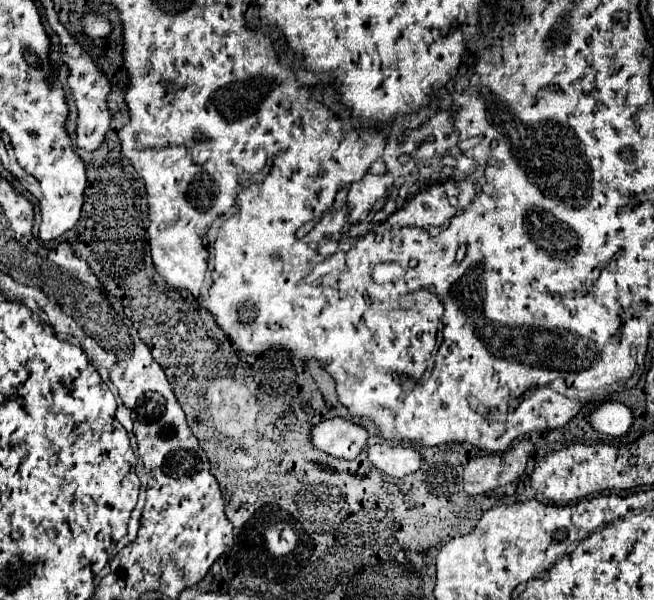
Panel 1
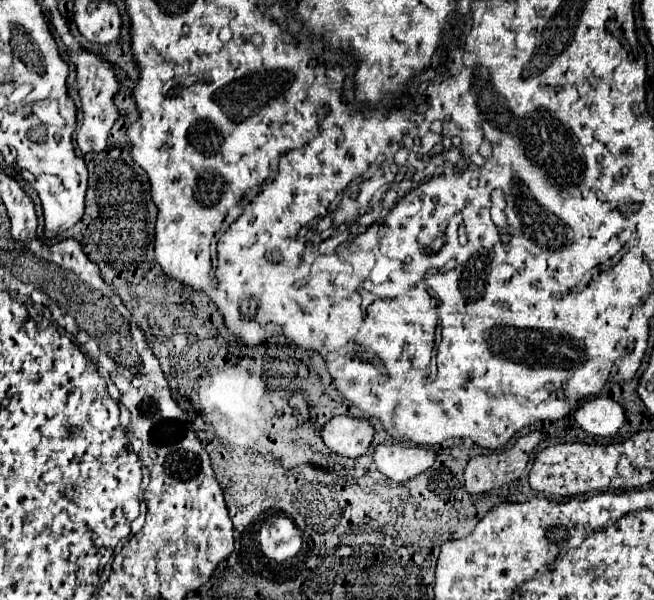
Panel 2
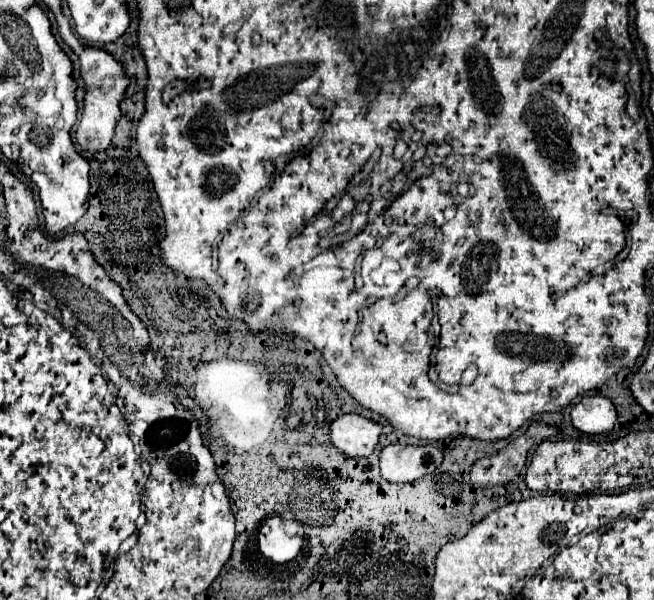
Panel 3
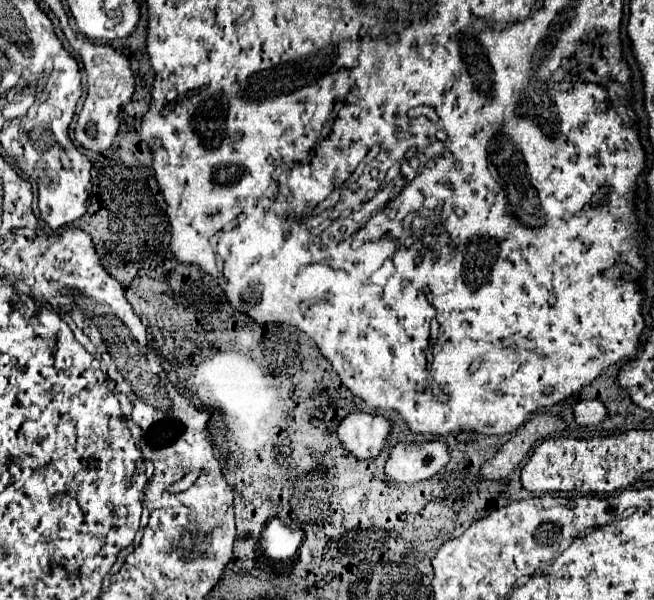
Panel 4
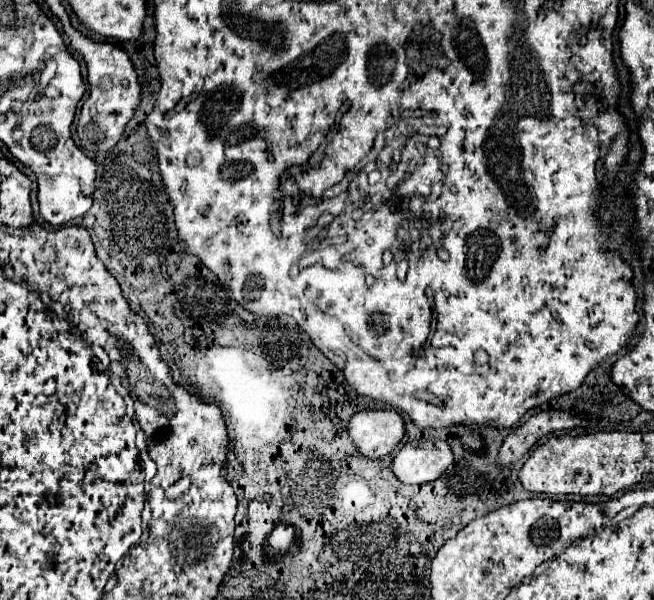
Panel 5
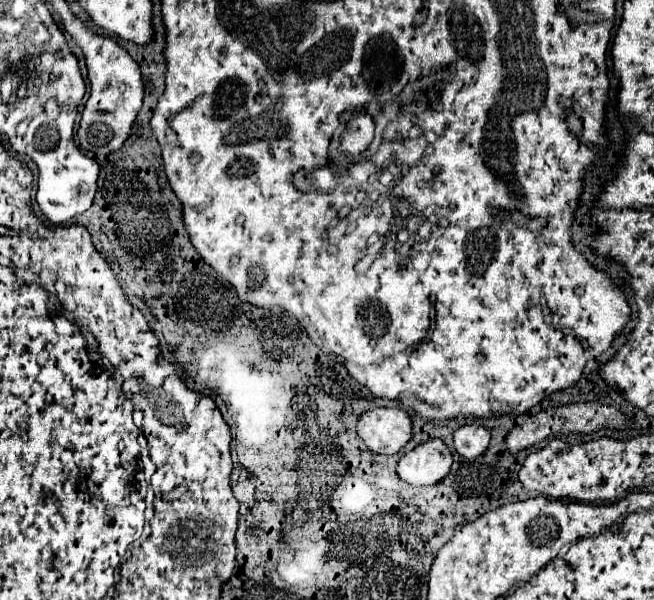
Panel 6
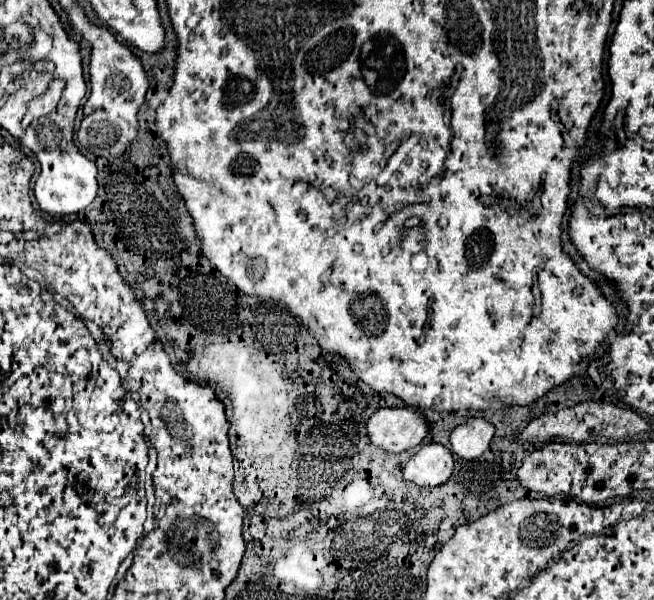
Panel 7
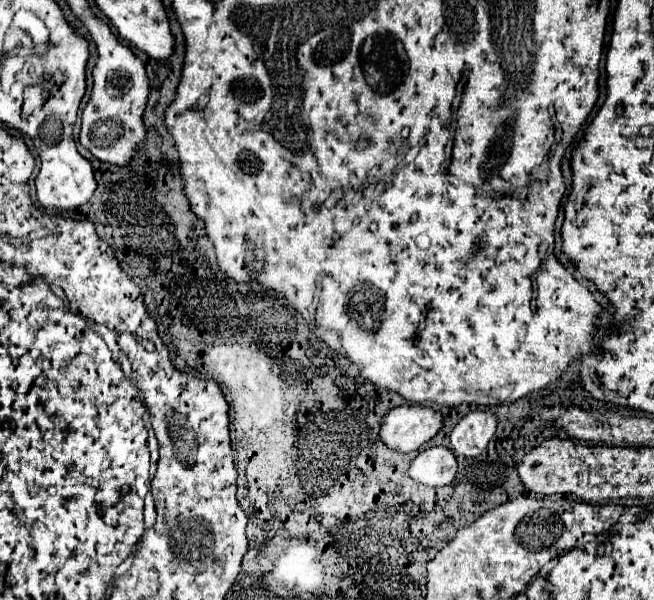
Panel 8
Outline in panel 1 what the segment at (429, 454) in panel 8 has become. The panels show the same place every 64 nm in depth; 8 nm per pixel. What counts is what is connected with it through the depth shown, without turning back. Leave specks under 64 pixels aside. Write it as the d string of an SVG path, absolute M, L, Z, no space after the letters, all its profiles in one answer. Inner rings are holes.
M388 442L370 446L368 458L378 470L382 470L394 478L408 476L408 474L416 472L416 468L420 468L420 464L422 464L422 456L414 448L404 448L400 444L396 446L396 444L388 444Z

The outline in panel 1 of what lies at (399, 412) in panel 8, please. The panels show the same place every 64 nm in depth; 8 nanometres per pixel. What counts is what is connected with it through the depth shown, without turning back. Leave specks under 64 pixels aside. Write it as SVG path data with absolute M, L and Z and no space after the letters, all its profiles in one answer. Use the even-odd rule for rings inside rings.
M344 418L324 420L312 428L312 444L336 458L354 460L364 450L366 440L366 428Z

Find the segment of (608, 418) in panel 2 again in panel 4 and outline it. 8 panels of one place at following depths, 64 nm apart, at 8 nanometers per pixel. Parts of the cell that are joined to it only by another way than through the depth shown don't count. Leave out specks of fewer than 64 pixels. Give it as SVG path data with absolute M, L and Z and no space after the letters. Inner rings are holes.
M580 402L576 406L576 422L582 426L588 424L600 424L606 420L606 408L604 406L592 406L592 402Z

